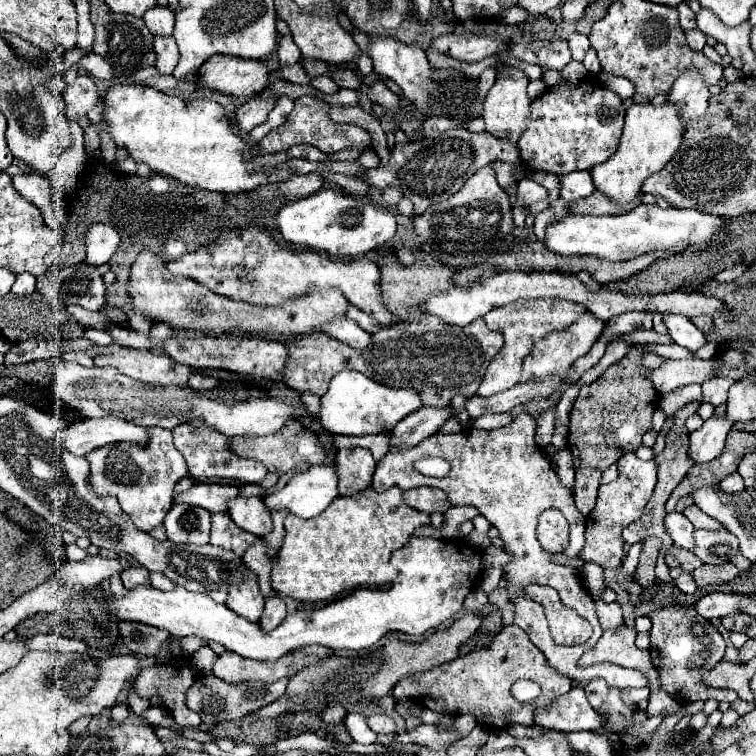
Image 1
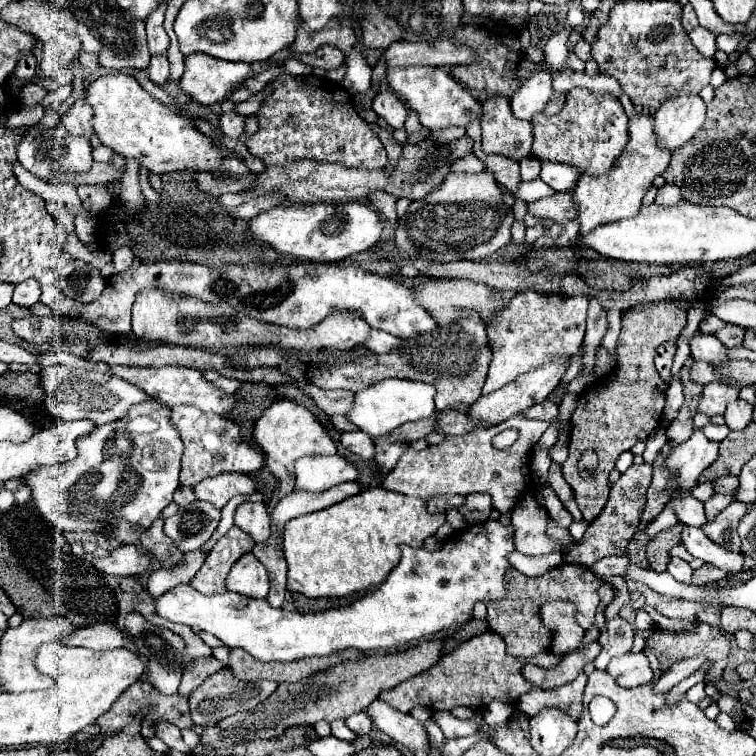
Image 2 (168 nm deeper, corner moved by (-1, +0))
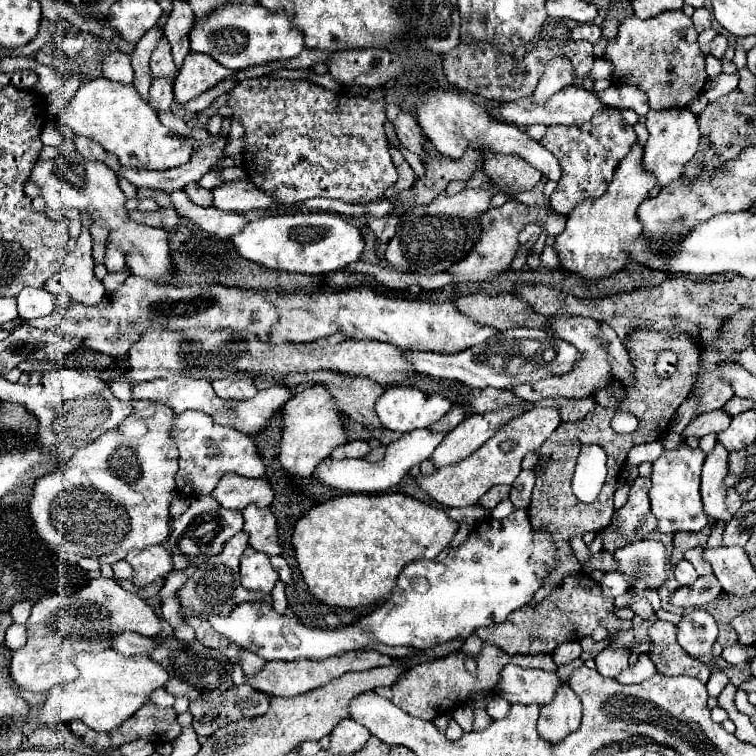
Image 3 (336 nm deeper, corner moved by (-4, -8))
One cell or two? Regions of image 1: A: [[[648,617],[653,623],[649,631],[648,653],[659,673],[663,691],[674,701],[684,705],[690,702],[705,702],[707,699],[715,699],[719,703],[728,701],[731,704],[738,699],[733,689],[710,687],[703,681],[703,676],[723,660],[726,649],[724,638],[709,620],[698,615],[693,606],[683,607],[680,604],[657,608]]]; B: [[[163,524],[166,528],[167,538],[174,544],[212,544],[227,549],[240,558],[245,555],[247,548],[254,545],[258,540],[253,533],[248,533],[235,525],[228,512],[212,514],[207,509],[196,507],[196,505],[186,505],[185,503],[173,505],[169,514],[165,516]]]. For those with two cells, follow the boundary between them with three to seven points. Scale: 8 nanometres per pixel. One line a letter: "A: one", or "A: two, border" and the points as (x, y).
A: one
B: two, border (212, 514), (209, 527), (210, 543)

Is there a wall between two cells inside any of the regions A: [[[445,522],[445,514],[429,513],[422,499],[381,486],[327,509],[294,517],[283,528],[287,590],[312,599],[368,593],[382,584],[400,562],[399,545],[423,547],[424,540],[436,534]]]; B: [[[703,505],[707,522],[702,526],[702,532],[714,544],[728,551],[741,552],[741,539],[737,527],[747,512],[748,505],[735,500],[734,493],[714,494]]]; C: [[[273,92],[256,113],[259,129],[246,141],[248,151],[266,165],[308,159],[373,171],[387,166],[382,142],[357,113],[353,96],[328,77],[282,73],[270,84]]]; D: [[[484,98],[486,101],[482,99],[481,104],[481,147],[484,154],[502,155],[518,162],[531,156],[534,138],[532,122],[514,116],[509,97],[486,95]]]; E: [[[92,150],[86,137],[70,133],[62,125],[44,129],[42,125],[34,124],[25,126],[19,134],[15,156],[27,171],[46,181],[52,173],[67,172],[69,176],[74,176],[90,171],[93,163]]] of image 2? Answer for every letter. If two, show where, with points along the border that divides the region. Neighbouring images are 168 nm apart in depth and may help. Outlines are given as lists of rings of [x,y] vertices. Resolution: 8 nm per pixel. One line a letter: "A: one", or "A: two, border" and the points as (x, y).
A: one
B: two, border (735, 500), (713, 519), (707, 520)
C: one
D: one
E: one

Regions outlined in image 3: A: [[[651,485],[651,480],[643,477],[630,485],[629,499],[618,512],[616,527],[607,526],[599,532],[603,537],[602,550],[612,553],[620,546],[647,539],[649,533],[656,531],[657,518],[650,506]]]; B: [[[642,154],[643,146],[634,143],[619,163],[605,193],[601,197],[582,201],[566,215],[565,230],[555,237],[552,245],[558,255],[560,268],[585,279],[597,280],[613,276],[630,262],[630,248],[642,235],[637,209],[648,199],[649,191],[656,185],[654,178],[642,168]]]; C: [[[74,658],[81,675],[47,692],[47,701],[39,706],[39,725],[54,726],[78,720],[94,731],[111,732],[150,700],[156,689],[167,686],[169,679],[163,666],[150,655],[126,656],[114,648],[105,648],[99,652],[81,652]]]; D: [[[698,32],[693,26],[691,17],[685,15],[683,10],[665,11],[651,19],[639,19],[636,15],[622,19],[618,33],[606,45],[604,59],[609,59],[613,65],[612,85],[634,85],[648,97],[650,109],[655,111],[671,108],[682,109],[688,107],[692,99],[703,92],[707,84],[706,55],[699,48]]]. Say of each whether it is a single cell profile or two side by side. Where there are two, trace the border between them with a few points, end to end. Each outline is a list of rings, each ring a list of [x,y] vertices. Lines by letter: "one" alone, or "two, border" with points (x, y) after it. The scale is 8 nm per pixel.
A: one
B: one
C: one
D: one

